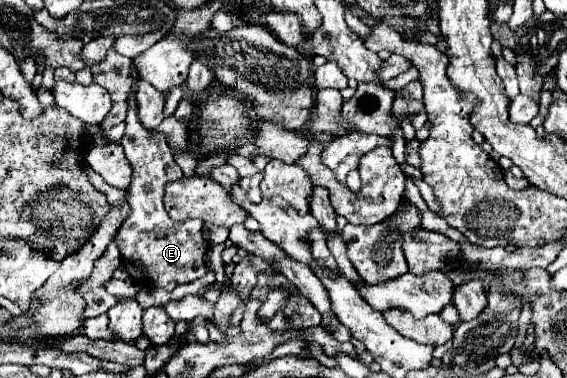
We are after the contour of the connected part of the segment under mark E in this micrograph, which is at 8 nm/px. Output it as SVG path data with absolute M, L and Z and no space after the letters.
M131 68L133 86L127 98L127 130L121 138L121 146L125 148L125 156L129 164L133 166L133 182L127 192L127 202L131 204L131 214L123 222L123 226L117 232L117 246L121 250L121 258L125 262L125 268L129 270L133 280L139 280L147 286L157 286L163 290L173 290L179 284L193 282L195 278L201 278L207 274L205 258L209 244L203 238L203 222L201 220L189 220L177 226L167 216L167 210L163 206L163 190L165 184L171 180L177 180L183 176L181 168L177 166L171 148L167 146L167 138L159 130L147 130L139 120L139 104L135 98L135 86L141 80L137 74L137 68Z

